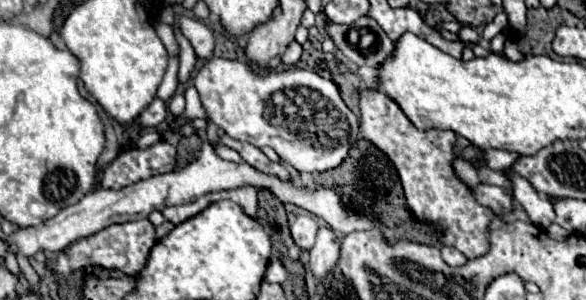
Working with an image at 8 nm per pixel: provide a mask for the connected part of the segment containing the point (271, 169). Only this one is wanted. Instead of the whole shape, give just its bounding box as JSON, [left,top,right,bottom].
[218,135,288,179]

